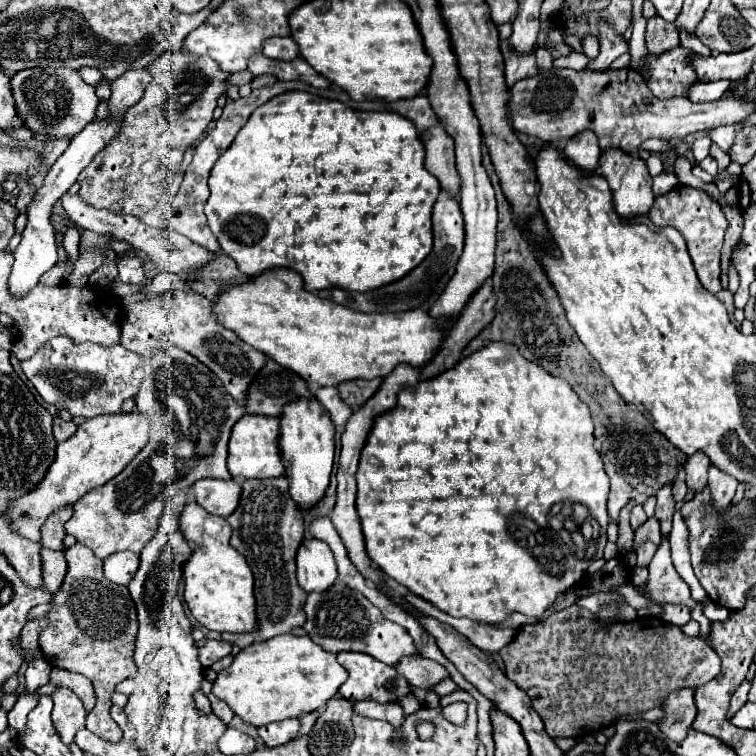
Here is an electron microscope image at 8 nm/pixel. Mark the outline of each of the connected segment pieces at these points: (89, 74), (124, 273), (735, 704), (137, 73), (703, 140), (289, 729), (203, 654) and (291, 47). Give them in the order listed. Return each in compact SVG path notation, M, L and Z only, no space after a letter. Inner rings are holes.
M86 67L86 69L80 69L80 75L82 75L82 79L84 79L86 83L90 83L92 87L96 87L98 83L102 83L102 79L104 79L98 69L88 69L88 67Z
M120 253L118 255L118 279L122 283L144 283L144 269L142 269L142 263L136 255L126 255L126 253Z
M744 681L744 683L742 683L738 689L736 689L736 693L732 695L732 701L730 701L728 719L732 719L732 717L736 715L738 707L742 707L742 703L746 703L746 695L748 695L748 689L750 689L750 683L748 683L748 681Z
M132 69L110 83L112 97L108 101L108 115L124 115L144 93L152 75L148 69Z
M700 137L694 141L692 145L692 153L694 153L694 159L700 163L704 157L708 157L708 149L710 149L710 139L708 137Z
M286 719L286 721L278 721L266 727L260 727L258 735L264 739L266 747L278 747L278 745L292 741L298 729L300 729L300 719Z
M206 639L204 645L200 647L200 653L198 653L198 659L202 663L204 669L210 669L218 659L230 655L232 651L232 645L226 643L226 641L214 641L214 639Z
M272 37L264 41L264 51L268 59L274 61L294 61L298 57L298 43L292 37Z

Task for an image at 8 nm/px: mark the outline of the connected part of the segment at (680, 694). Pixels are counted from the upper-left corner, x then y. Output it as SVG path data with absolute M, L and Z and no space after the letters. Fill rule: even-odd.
M672 691L662 701L662 719L658 719L660 731L670 737L672 741L682 741L686 737L686 729L690 729L694 717L696 717L696 705L694 705L694 691Z

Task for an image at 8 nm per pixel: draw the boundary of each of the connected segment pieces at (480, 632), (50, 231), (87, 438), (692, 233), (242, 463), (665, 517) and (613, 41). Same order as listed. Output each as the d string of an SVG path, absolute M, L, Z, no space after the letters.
M402 591L404 599L412 605L416 605L418 609L422 609L426 615L452 625L458 633L462 633L464 637L468 637L474 645L478 645L478 649L482 651L500 651L506 643L510 643L516 635L515 632L508 632L508 627L496 627L496 625L482 625L482 623L474 623L470 619L454 619L450 615L444 615L442 611L434 609L428 601L422 601L418 597L414 597L414 593L410 591Z
M114 119L114 121L98 121L98 123L90 123L86 125L72 141L70 147L56 159L56 163L50 167L48 175L44 177L44 185L36 191L34 199L28 203L28 223L26 229L22 231L22 241L14 251L14 267L12 267L12 275L10 275L10 293L12 295L24 295L28 293L32 287L38 285L38 279L56 265L58 255L56 255L56 239L54 239L54 227L50 223L50 215L52 215L52 207L56 205L56 201L74 185L76 177L80 175L80 171L94 159L94 155L104 149L110 139L120 131L122 121Z
M138 411L118 413L118 415L100 415L82 423L76 435L72 435L68 441L58 443L56 459L50 471L46 473L44 481L34 491L30 491L28 495L12 503L10 507L12 529L22 533L24 537L40 537L40 527L52 511L64 505L74 505L84 493L108 483L118 473L122 473L122 469L148 443L150 427L152 427L150 419Z
M676 185L672 191L656 197L654 209L650 209L648 217L656 227L674 227L682 233L700 283L710 293L718 293L720 291L720 249L724 241L724 231L728 227L720 203L700 189Z
M246 415L232 429L230 437L230 453L228 453L228 471L232 477L242 479L274 479L284 475L284 465L278 449L280 437L280 419L266 415Z
M670 485L662 487L662 491L658 491L656 499L658 499L656 517L658 517L658 523L660 523L660 531L662 531L662 537L668 537L670 529L672 529L672 513L674 513L672 487Z
M600 21L598 39L600 39L600 55L584 67L586 71L608 71L614 59L628 53L628 43L624 43L624 39L616 35L616 31L606 21Z

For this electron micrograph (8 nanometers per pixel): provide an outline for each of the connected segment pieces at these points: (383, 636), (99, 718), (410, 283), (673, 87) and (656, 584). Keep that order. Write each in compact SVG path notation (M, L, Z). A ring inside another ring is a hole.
M336 583L324 593L310 593L306 601L306 623L302 625L306 635L318 643L322 649L330 653L342 651L358 651L372 655L374 659L386 665L398 665L402 657L420 655L414 647L412 637L406 633L404 627L388 621L378 607L374 607L362 593Z
M80 543L72 545L66 549L66 561L68 573L62 587L54 593L52 607L46 613L48 627L42 629L40 649L52 667L82 673L92 681L96 707L86 715L86 729L106 741L116 743L122 739L122 731L110 717L110 697L120 681L136 675L136 665L132 659L138 631L136 607L126 587L118 587L104 577L102 561L88 547Z
M440 191L436 203L434 203L434 211L432 211L432 231L434 231L434 249L432 253L414 269L406 275L406 279L400 279L396 283L384 285L380 289L374 291L366 291L366 293L352 293L352 291L344 291L344 289L330 289L328 291L328 299L350 307L354 311L378 311L378 313L386 313L386 311L408 311L408 309L428 309L430 307L430 295L434 291L434 287L438 285L438 281L446 275L446 271L450 267L454 267L462 255L462 247L464 247L464 219L462 219L462 211L460 211L460 203L458 199L450 199L450 195L446 195L444 191Z
M676 47L668 53L662 53L660 57L646 57L650 65L646 83L650 91L658 95L658 99L668 99L670 95L688 97L690 87L700 81L694 71L694 65L690 63L690 55L694 55L692 49Z
M664 539L650 563L648 581L638 585L638 591L646 593L656 603L680 603L692 609L692 619L700 623L700 637L708 639L710 635L710 619L702 615L702 605L690 597L690 587L676 573L670 559L670 543Z

